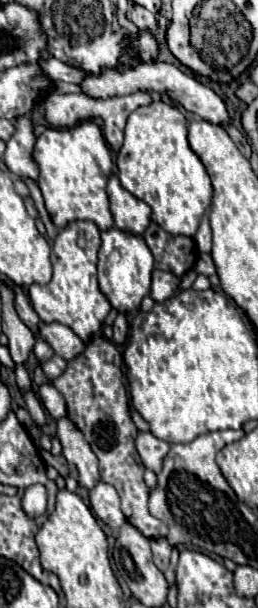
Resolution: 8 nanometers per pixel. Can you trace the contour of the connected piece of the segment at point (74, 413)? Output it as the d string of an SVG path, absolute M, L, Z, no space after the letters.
M91 338L85 352L67 362L67 370L57 380L53 380L53 386L67 400L67 416L83 432L91 450L99 458L101 480L115 486L127 522L149 540L165 538L165 524L155 520L147 510L149 488L143 480L143 464L135 450L135 436L139 430L129 416L129 396L123 384L121 366L115 364L115 356L119 356L119 350L111 342L103 338Z

